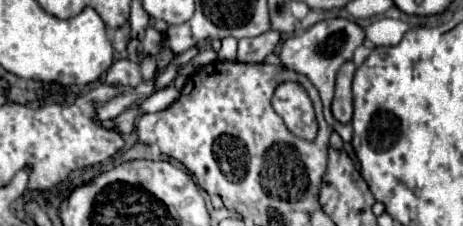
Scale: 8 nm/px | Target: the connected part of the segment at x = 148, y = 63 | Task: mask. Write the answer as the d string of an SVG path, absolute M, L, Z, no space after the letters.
M145 57L141 64L141 73L145 79L152 79L157 71L157 62L155 57Z

